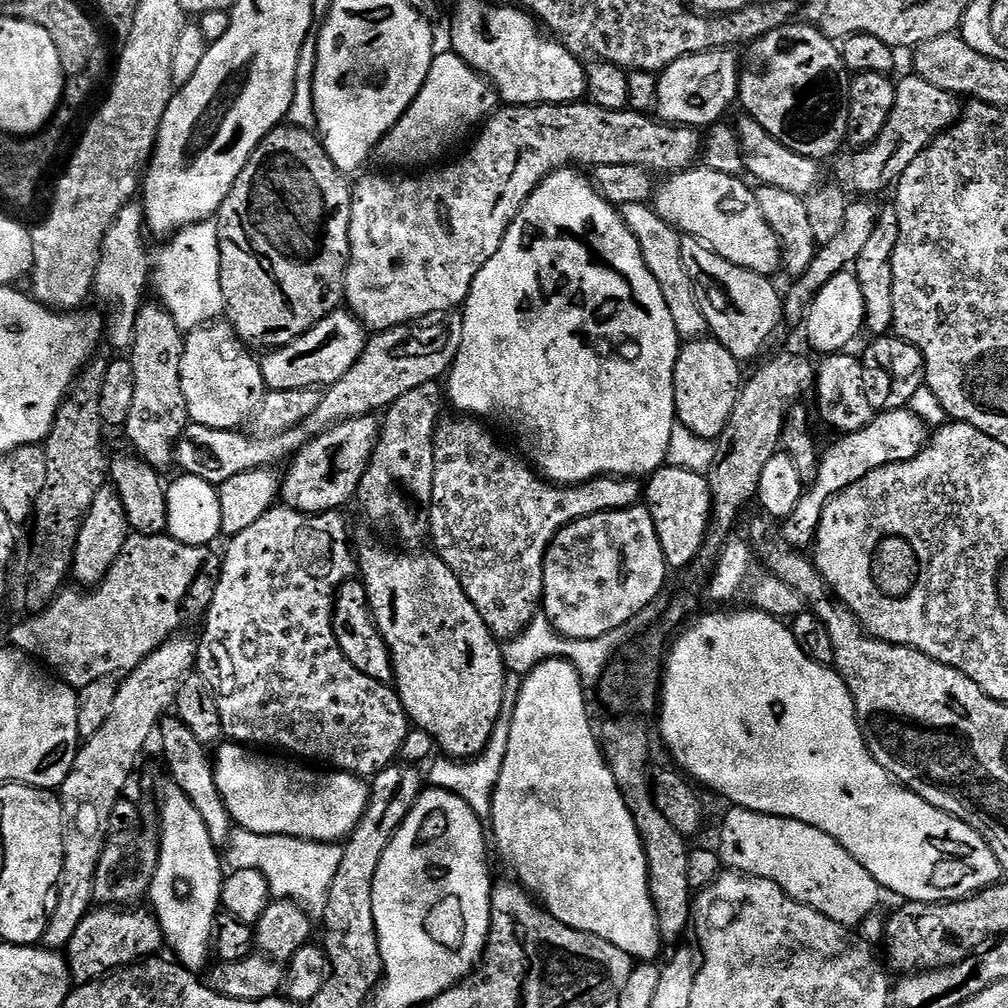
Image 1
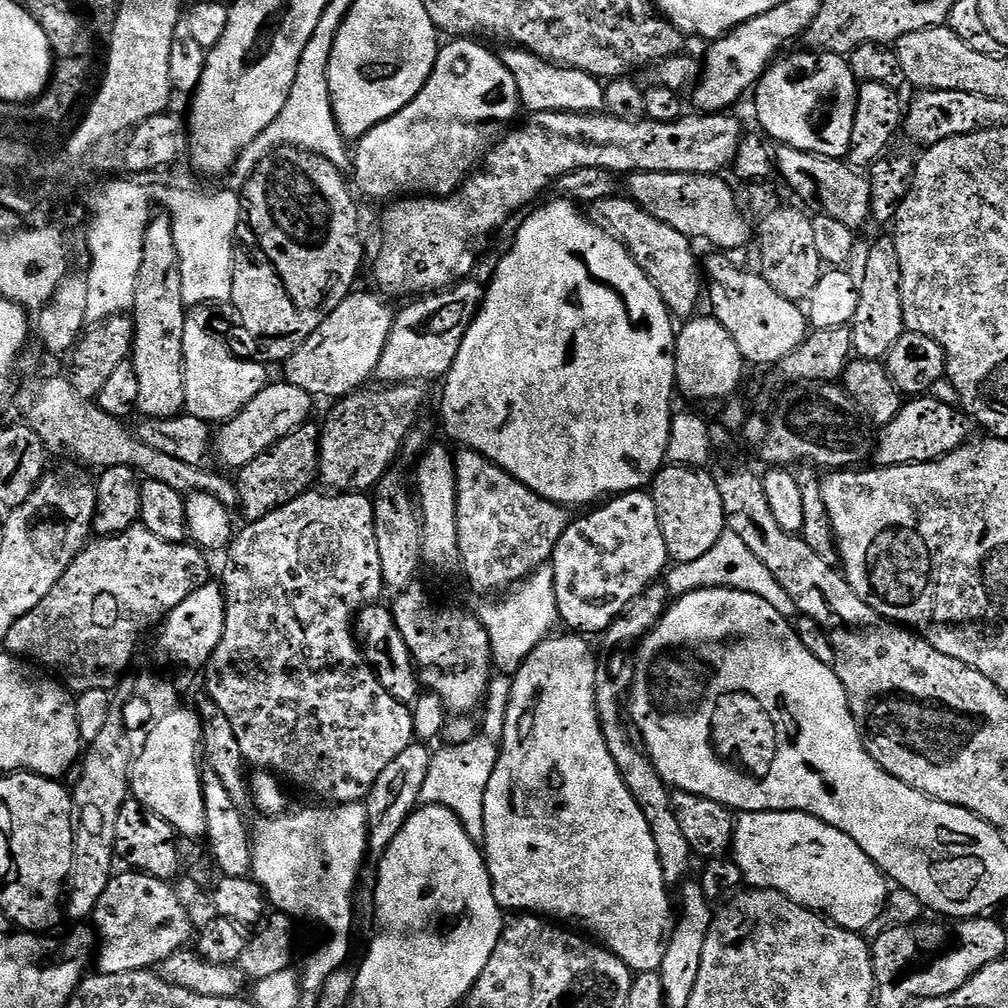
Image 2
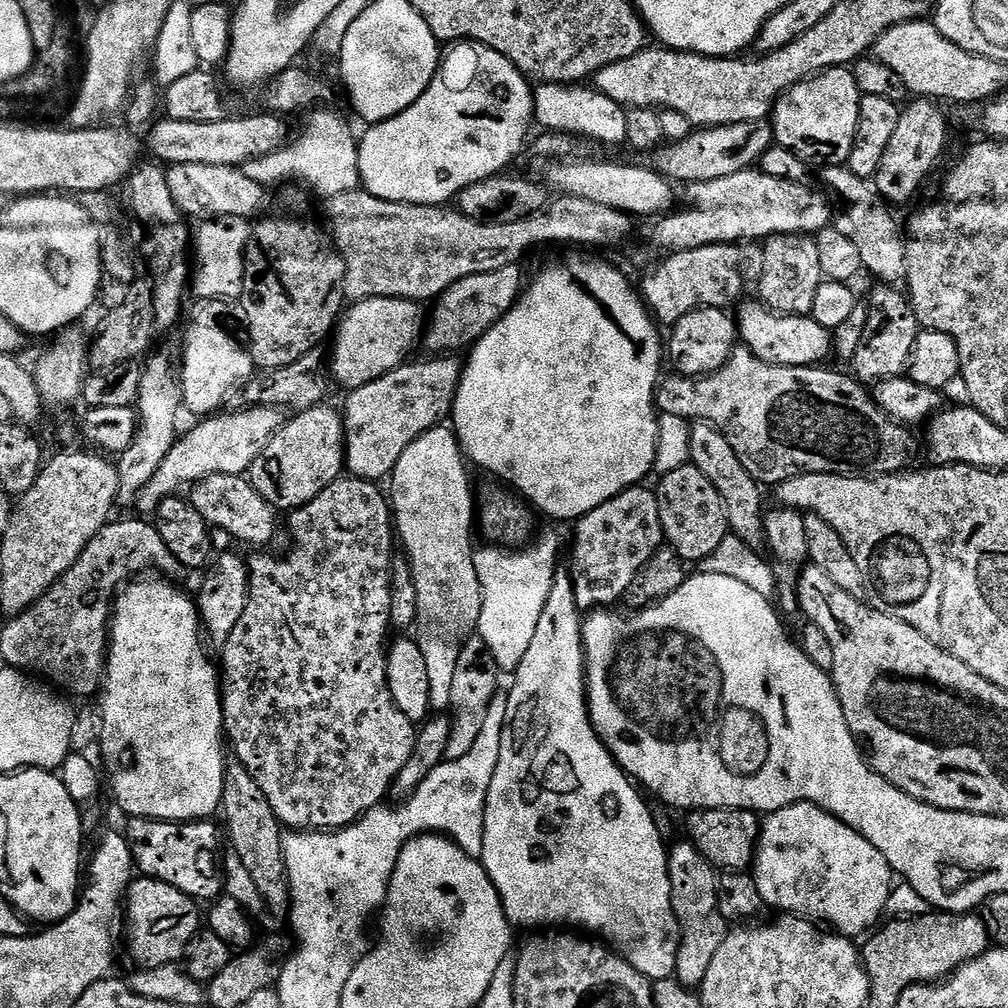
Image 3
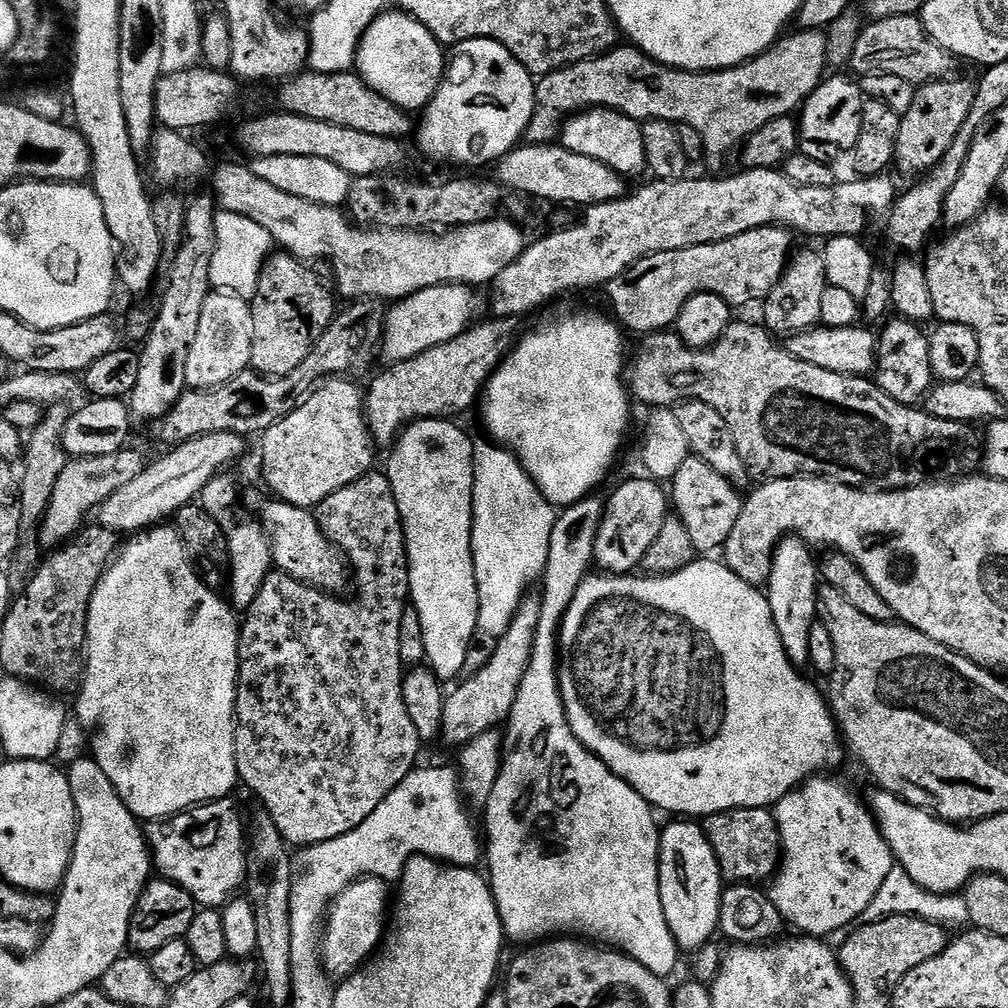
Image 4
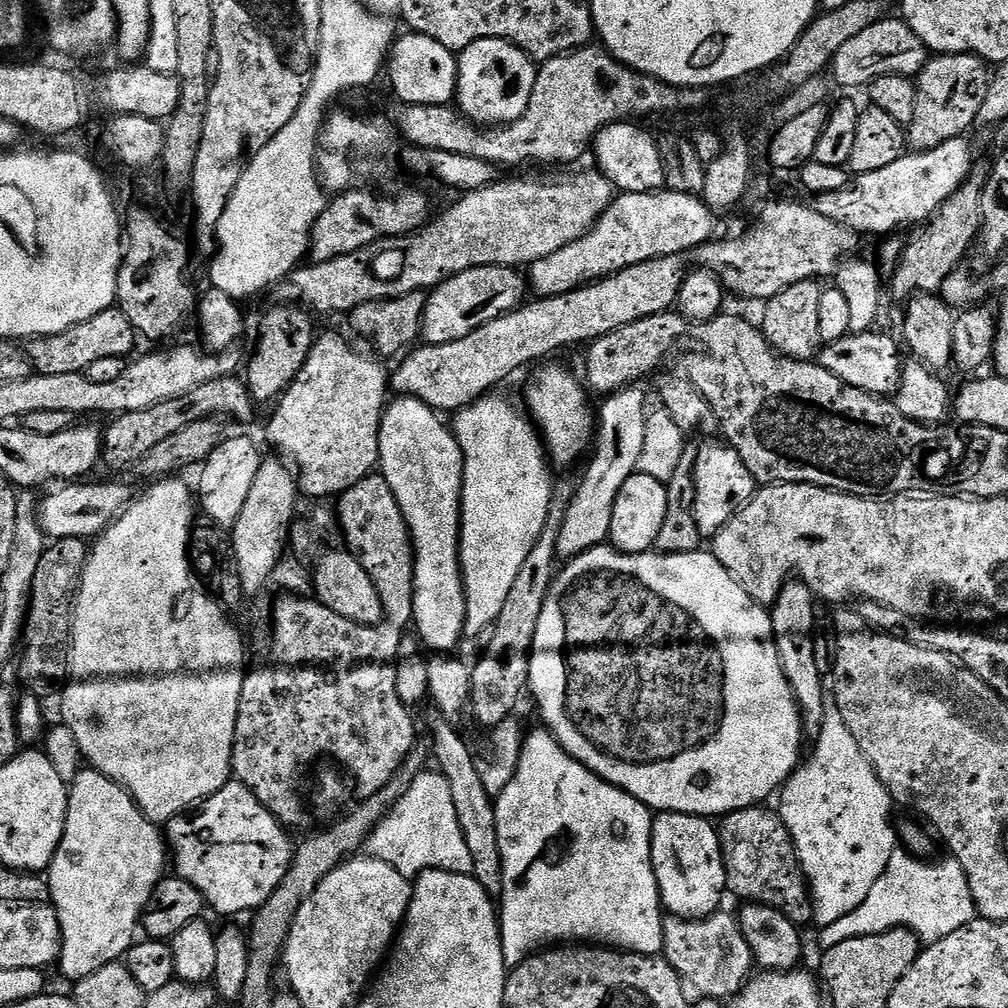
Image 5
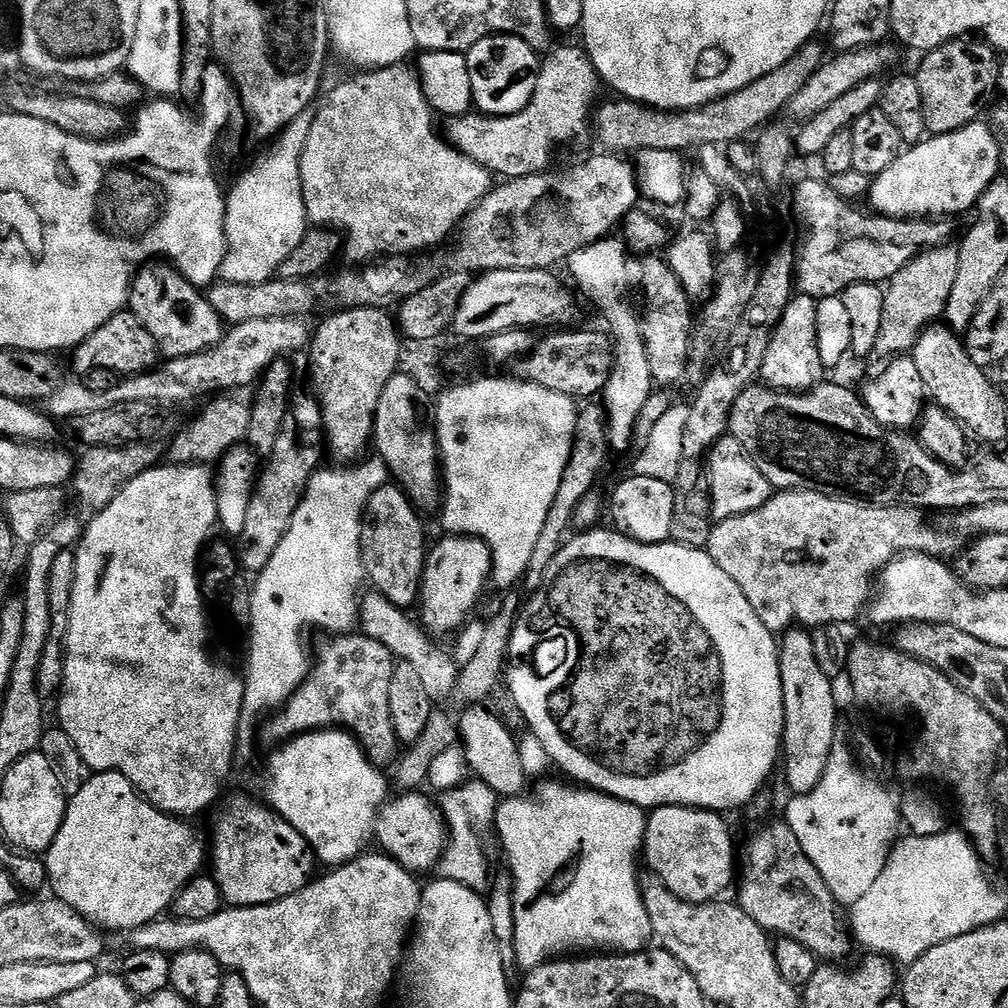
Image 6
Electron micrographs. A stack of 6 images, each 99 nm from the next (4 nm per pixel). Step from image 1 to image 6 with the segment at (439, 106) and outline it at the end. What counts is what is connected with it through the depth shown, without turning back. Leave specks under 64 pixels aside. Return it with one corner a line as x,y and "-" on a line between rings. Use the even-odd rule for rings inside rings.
490,35
466,53
472,102
486,116
513,116
530,102
540,73
541,57
522,38

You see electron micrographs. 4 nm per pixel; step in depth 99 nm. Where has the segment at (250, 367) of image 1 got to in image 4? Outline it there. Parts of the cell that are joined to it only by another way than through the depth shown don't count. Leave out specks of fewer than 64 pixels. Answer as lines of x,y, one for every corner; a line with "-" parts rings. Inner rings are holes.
213,288
202,305
202,319
198,321
198,335
186,358
188,388
213,388
228,384
230,378
249,371
252,363
254,314
249,300
234,290

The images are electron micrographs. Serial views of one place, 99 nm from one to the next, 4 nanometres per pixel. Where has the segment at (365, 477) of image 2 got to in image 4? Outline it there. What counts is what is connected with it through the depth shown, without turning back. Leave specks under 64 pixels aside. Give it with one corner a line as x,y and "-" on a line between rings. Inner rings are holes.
488,318
485,324
480,323
473,323
461,336
450,342
442,342
442,346
434,346
434,350
426,350
406,362
387,365
383,369
385,372
373,378
372,385
366,388
364,414
368,430
377,445
395,445
397,436
415,420
442,420
460,416
475,400
477,403
481,399
484,385
517,343
518,331
517,321
512,318

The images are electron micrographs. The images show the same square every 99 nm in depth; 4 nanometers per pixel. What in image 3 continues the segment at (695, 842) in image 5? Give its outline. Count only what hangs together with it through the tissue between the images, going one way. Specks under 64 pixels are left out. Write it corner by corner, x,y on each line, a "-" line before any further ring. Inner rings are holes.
690,842
671,845
668,854
668,873
672,887
672,909
676,915
676,923
682,929
680,945
676,959
675,979
687,988
699,989
706,978
706,970
710,970
710,962
714,962
714,954
718,954
718,946
722,946
726,935
726,921
720,917
718,898
716,897
717,869

